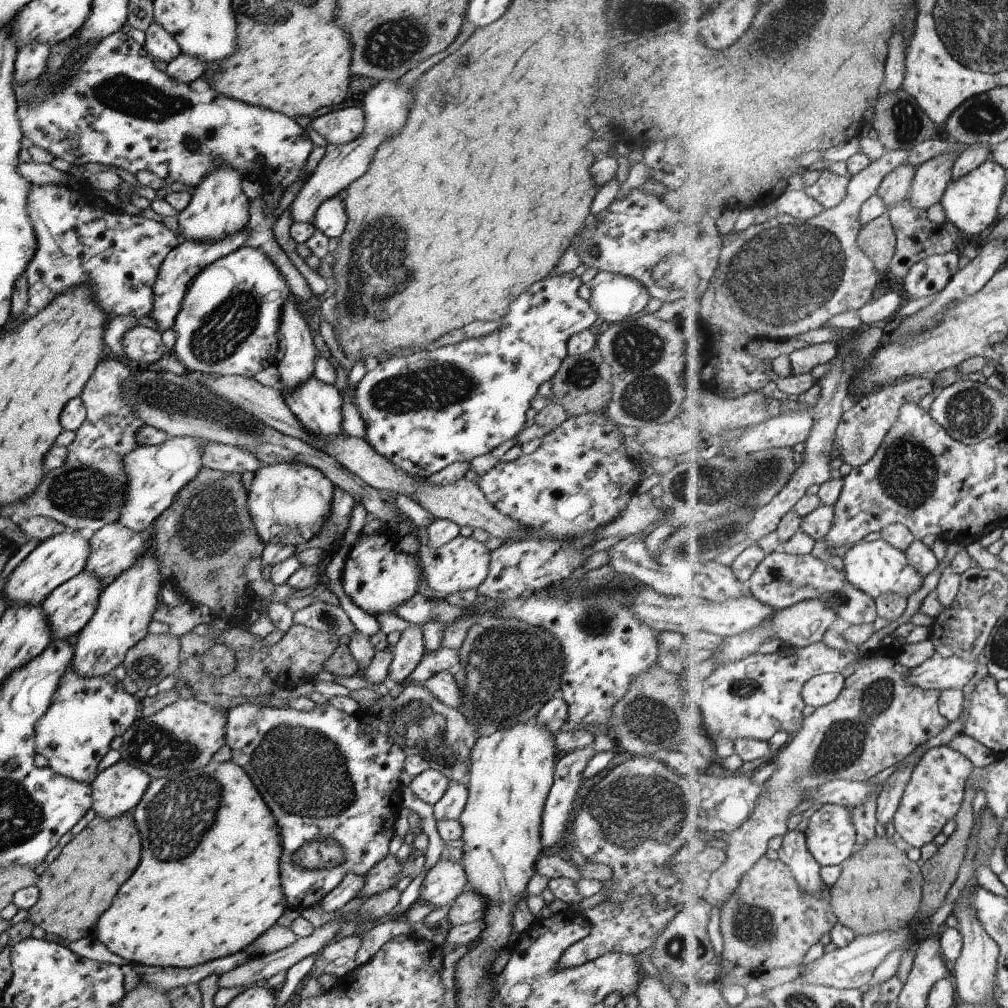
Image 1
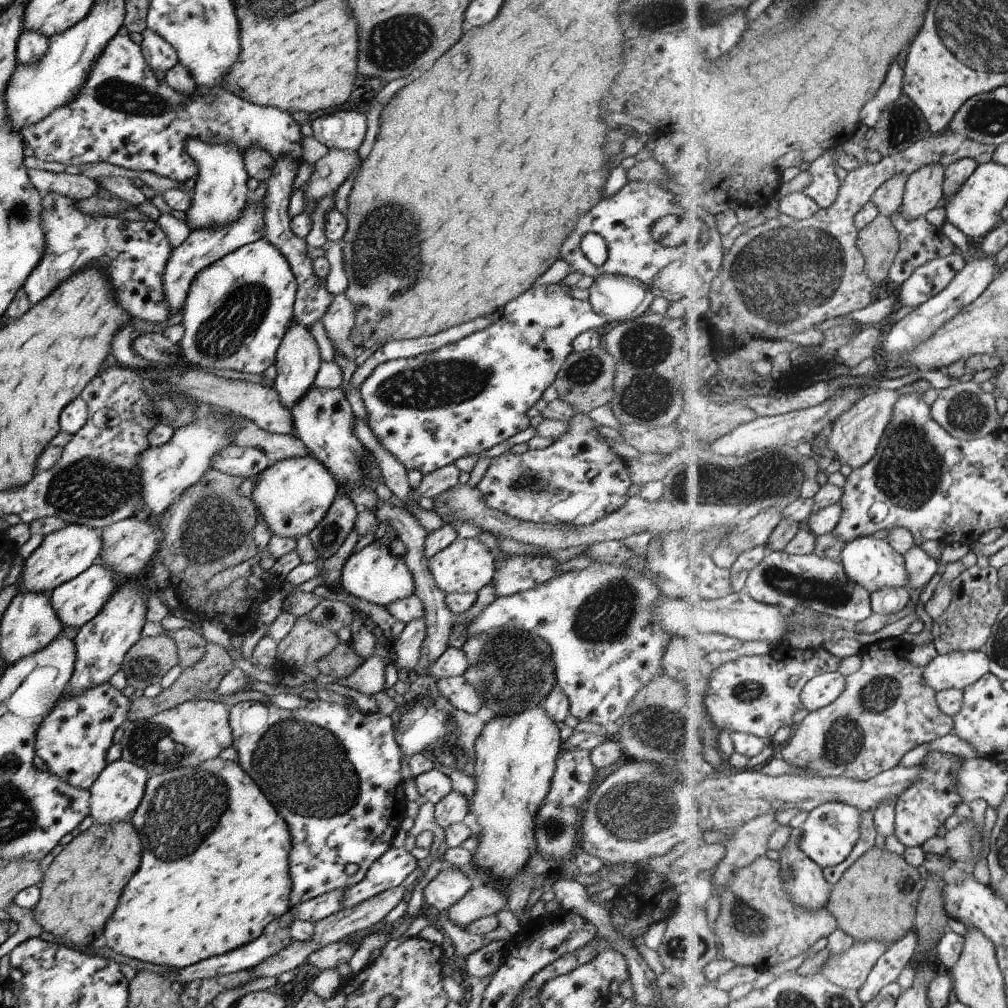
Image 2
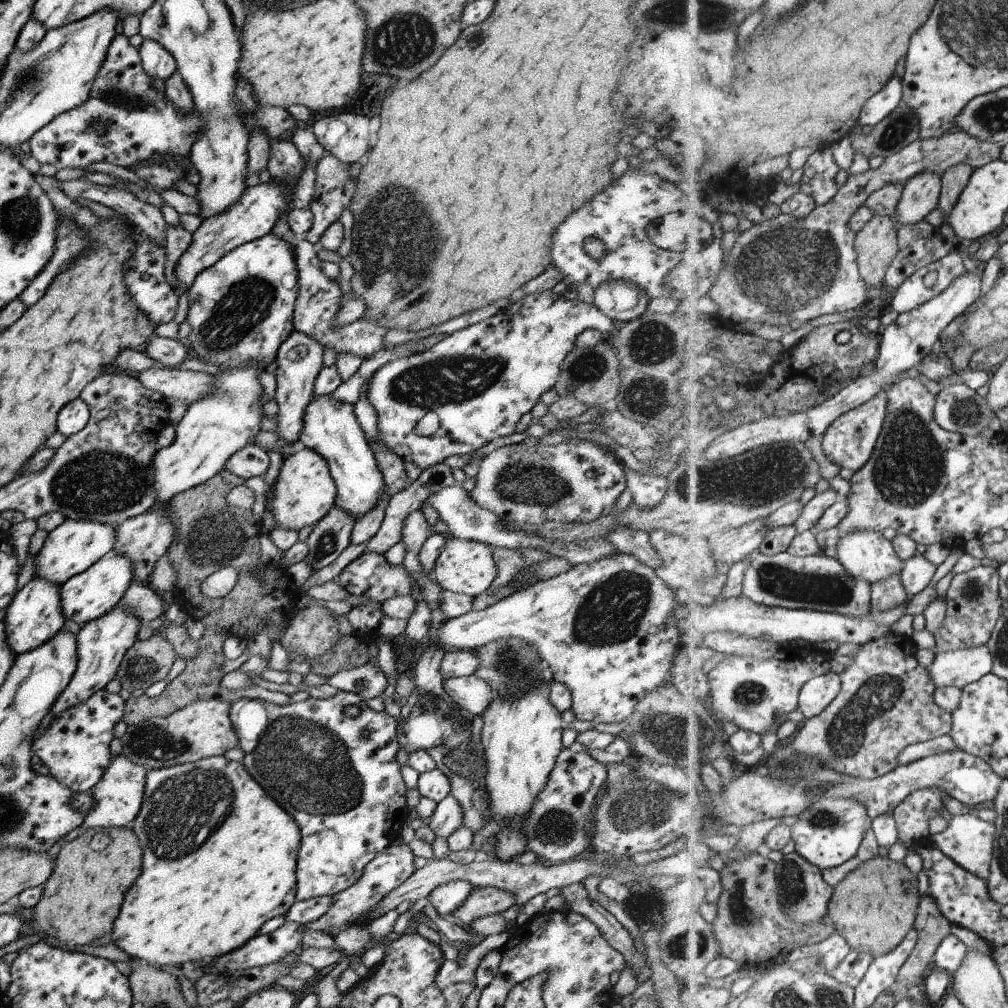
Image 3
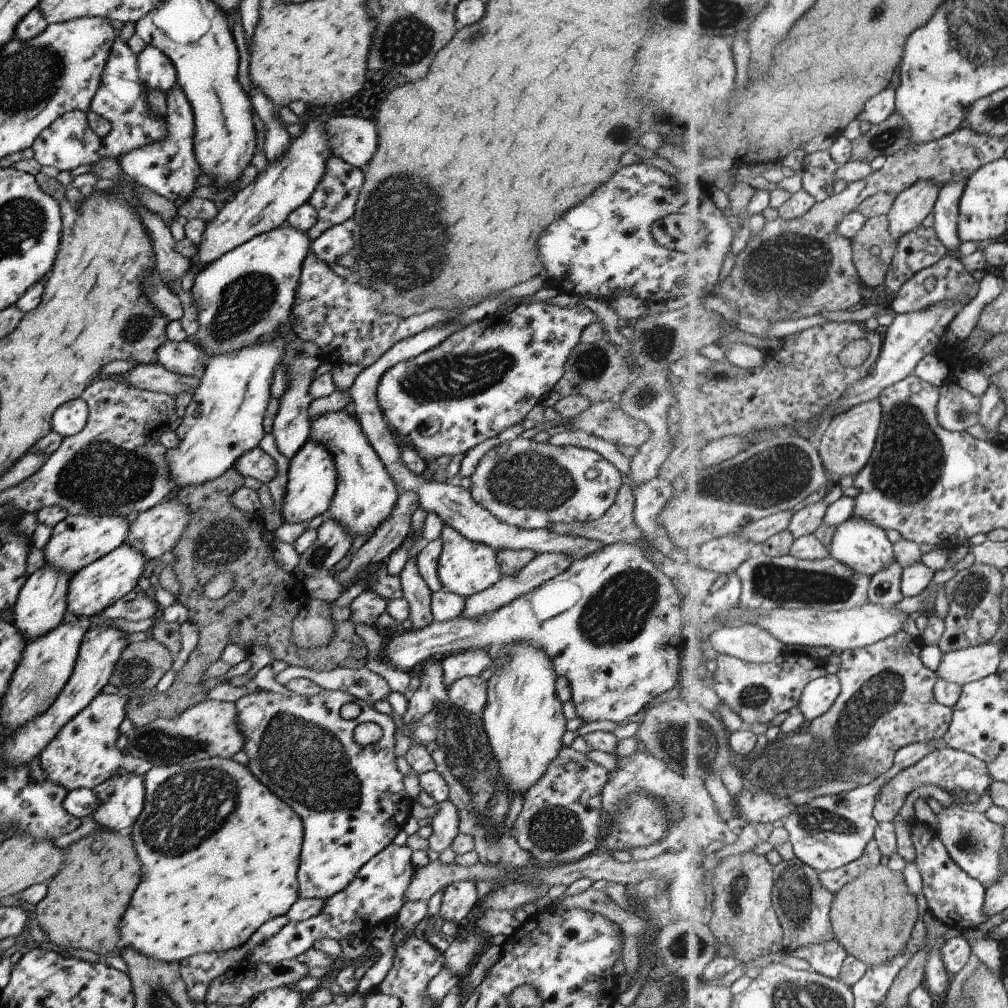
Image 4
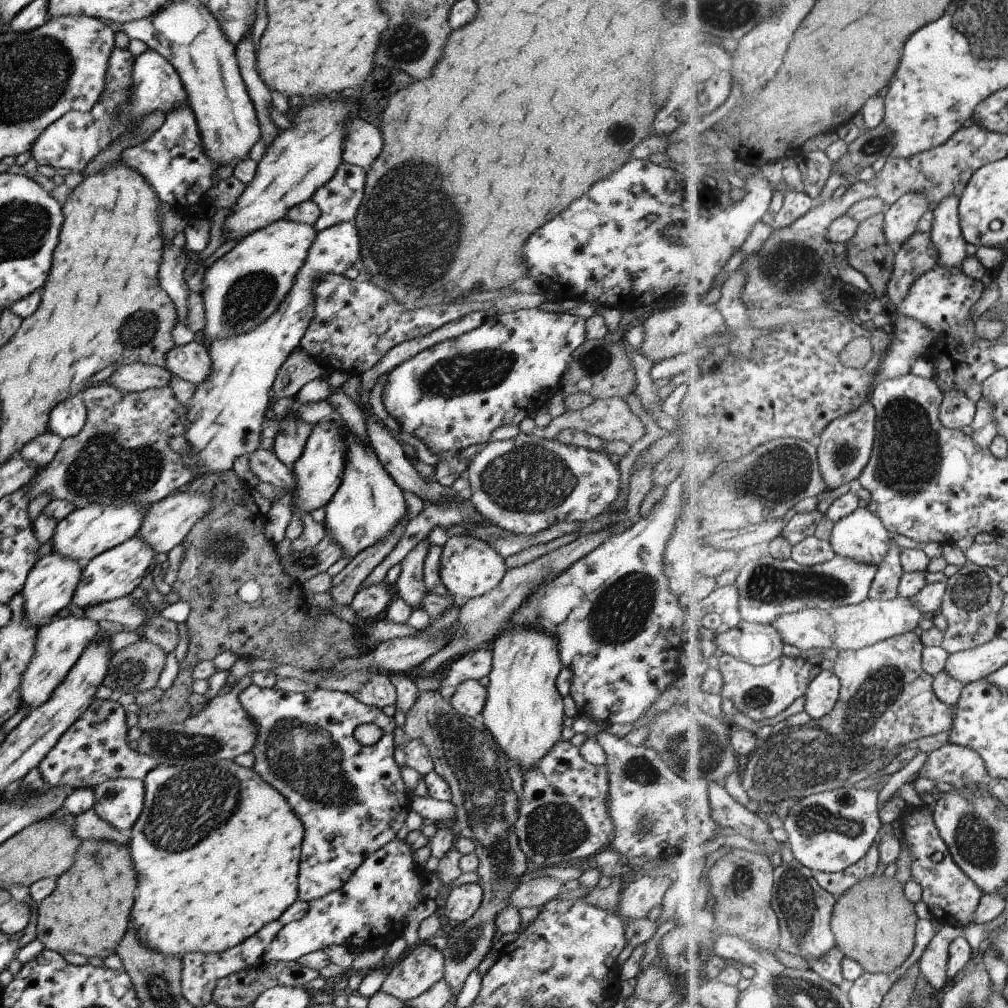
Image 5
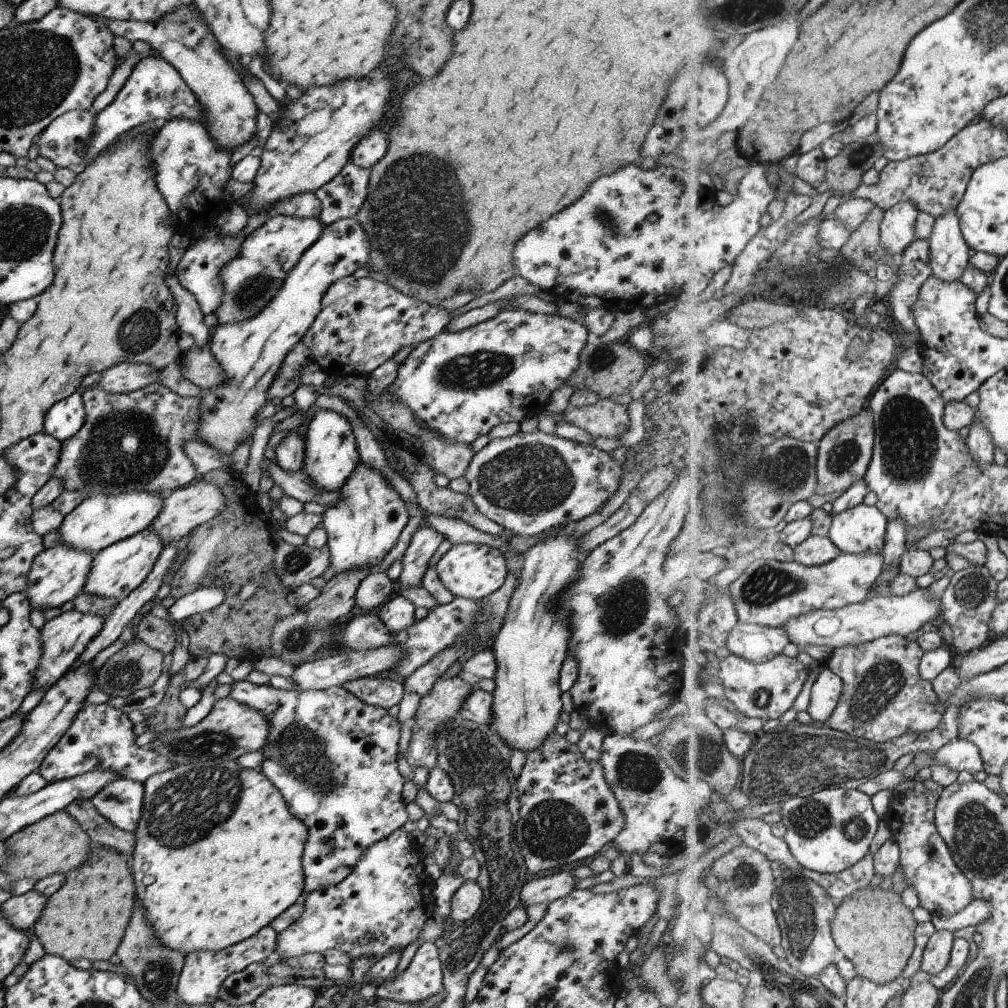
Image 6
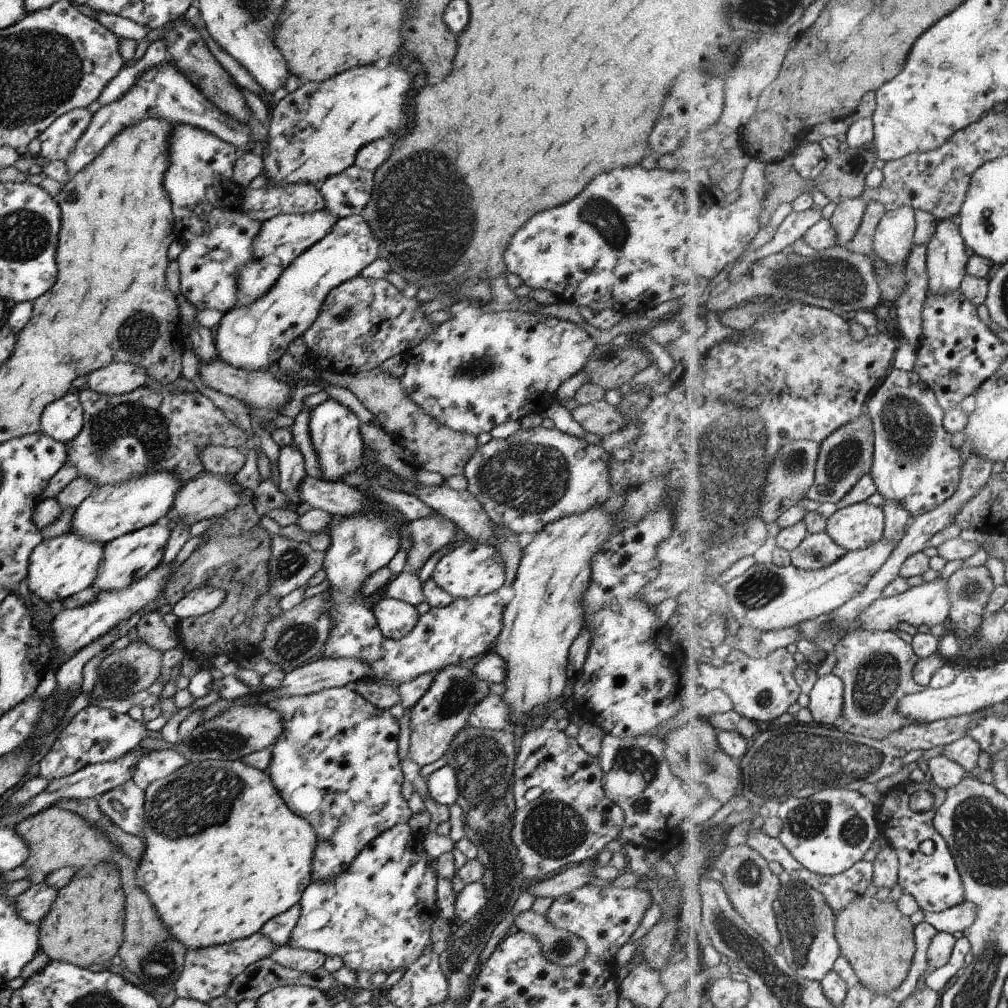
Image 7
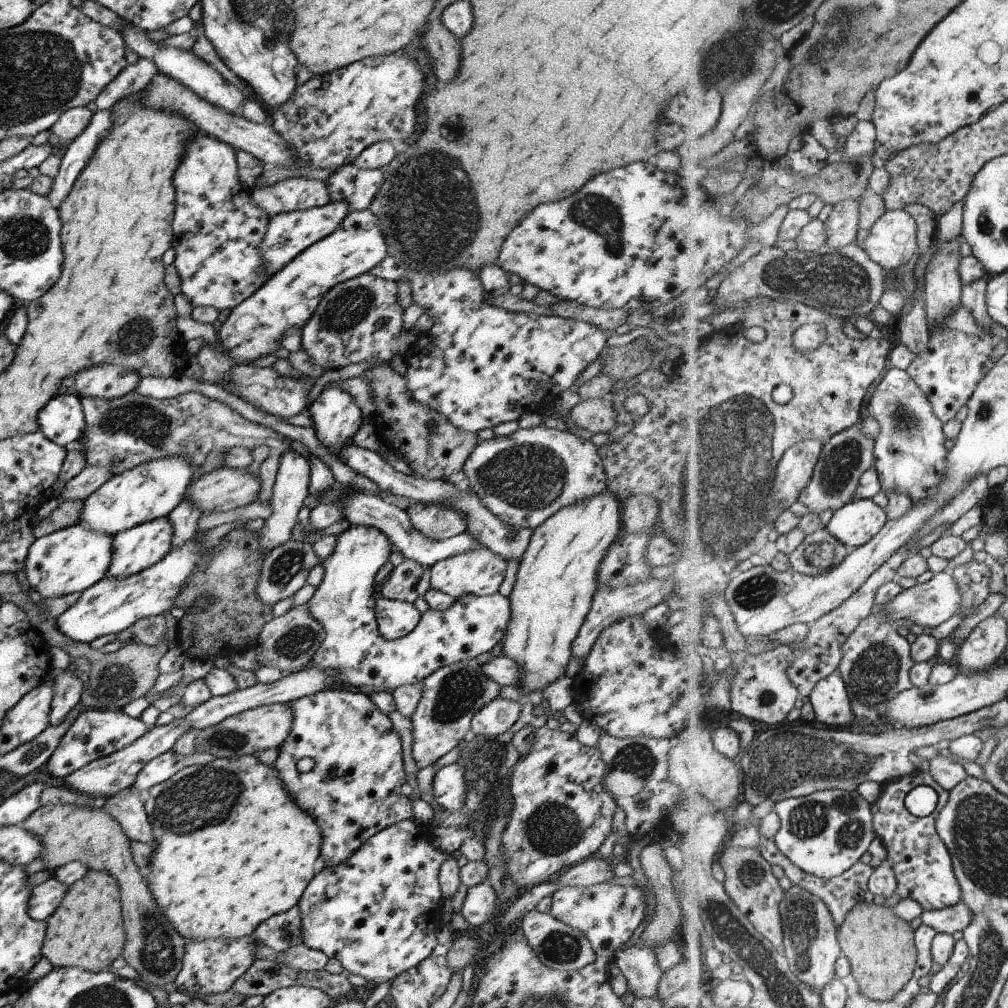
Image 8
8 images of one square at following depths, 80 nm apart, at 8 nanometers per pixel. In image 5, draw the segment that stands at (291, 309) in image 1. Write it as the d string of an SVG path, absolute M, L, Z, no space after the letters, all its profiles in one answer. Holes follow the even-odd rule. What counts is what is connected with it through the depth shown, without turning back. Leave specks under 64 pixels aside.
M292 397L293 405L280 420L278 420L278 430L274 436L272 452L287 467L299 458L307 437L312 431L312 425L301 420L297 420L295 412L303 401Z

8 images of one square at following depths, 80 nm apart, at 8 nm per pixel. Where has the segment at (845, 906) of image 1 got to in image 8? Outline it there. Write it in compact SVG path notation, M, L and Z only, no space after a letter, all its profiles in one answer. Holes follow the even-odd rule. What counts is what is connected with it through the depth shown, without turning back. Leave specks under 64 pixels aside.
M868 900L850 910L838 930L843 954L850 960L853 976L865 993L874 1001L891 1000L912 979L918 966L916 931L897 917L891 907Z

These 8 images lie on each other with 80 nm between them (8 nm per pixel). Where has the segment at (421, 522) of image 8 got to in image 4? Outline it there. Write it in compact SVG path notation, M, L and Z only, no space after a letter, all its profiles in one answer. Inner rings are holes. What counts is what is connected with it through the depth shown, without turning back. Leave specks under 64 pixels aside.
M408 559L400 573L402 597L408 604L408 619L411 622L409 630L418 631L432 621L430 613L430 594L432 593L425 581L419 576L415 559Z

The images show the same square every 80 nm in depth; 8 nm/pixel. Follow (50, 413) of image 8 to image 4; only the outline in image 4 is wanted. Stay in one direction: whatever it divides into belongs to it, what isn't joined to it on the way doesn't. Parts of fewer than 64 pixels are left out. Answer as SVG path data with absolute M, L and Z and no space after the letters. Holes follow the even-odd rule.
M79 398L71 399L56 408L51 415L51 430L60 434L63 439L73 436L83 428L87 417L88 408L85 402Z

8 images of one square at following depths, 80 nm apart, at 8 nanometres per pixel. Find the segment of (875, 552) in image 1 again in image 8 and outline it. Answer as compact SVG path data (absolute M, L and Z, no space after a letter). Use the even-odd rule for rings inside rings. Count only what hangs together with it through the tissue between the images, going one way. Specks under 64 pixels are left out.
M863 499L853 500L836 511L826 528L843 544L856 549L873 540L887 522L885 508L877 506L871 499Z

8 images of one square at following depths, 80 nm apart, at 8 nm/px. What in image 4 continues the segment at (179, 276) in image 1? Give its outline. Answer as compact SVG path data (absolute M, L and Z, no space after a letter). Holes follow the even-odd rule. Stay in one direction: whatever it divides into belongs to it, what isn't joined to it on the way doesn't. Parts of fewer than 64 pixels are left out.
M323 118L308 122L298 138L291 139L287 152L265 171L257 173L253 182L239 188L234 195L219 206L212 219L205 222L196 253L189 258L190 264L208 265L232 248L247 242L250 238L281 227L287 215L301 206L313 192L321 178L325 161L333 155L327 146L326 135L322 131Z

